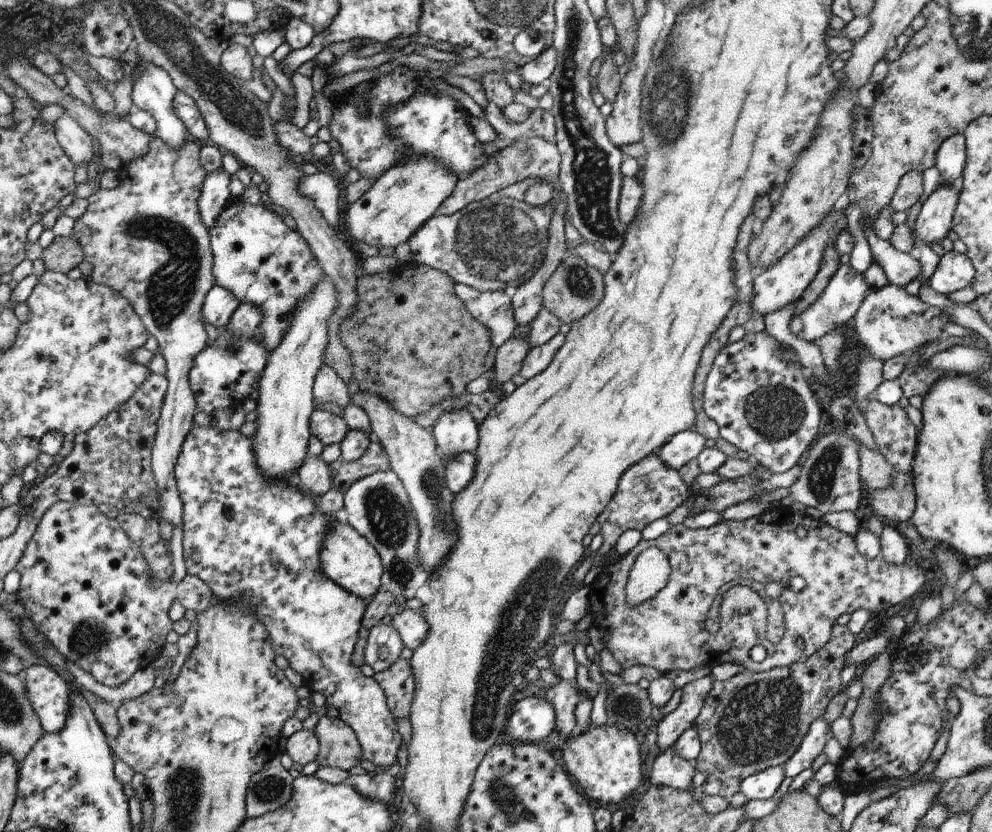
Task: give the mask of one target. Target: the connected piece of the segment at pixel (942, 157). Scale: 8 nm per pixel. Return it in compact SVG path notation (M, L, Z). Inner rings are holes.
M962 133L949 136L935 154L935 166L941 174L942 183L953 183L960 178L966 160L965 138Z

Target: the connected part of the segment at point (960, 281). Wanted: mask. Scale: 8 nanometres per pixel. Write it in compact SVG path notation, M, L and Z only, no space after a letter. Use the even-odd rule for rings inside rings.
M952 250L940 257L934 274L929 278L929 285L936 292L948 295L966 288L974 275L974 265L967 255Z

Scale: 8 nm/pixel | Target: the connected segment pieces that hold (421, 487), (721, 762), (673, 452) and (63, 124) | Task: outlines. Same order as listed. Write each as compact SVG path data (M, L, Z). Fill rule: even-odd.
M358 391L351 396L351 402L366 411L373 436L389 456L390 468L404 483L418 521L421 565L428 574L432 574L454 546L458 528L452 514L455 494L447 487L445 461L438 452L435 439L426 431L426 424L418 423L412 417L402 416L398 409L376 393Z
M836 623L830 640L820 647L805 663L787 667L774 667L761 673L741 668L741 672L727 681L713 681L713 687L704 699L701 713L693 726L698 731L701 751L697 758L696 772L707 774L706 782L699 791L706 795L718 794L729 801L740 791L740 783L749 776L768 767L784 765L799 749L810 725L823 716L828 702L842 690L841 672L846 667L846 653L856 645L856 635L846 625Z
M692 430L675 434L665 442L657 451L658 458L668 467L676 469L684 466L692 458L697 458L705 447L706 439Z
M63 114L54 122L55 134L74 164L88 164L94 156L93 136L88 134L70 115Z

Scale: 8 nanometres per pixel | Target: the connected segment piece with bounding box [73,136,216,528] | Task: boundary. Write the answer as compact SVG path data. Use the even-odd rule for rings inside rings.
M152 136L148 152L142 156L133 158L122 168L122 170L118 171L119 184L116 188L112 190L100 189L87 198L86 212L79 219L75 220L73 234L73 237L79 242L85 251L85 260L90 265L92 264L92 274L90 279L95 283L118 291L123 297L126 297L126 300L130 301L130 304L133 305L138 316L141 316L141 319L144 321L145 327L148 329L150 336L154 336L158 341L158 350L160 350L164 360L166 361L167 371L165 375L169 380L168 394L165 396L164 408L162 408L159 425L157 427L156 446L153 447L152 452L153 472L154 476L156 476L159 491L162 492L162 504L154 518L158 518L158 520L165 518L165 521L168 521L173 528L176 526L182 526L183 522L183 502L180 498L179 490L177 489L175 472L178 453L181 450L186 435L188 435L193 428L193 418L198 411L197 397L196 393L193 391L192 384L190 384L189 375L195 366L193 361L206 348L206 340L208 340L208 336L206 336L206 328L204 328L204 322L202 322L202 311L204 310L205 302L204 296L208 295L208 290L212 290L213 286L216 284L213 277L212 237L209 235L210 230L201 219L201 212L198 212L199 196L201 195L202 185L206 182L208 176L207 170L200 162L200 153L198 142L196 143L190 140L186 141L181 147L174 148L169 144L166 144L160 137Z

